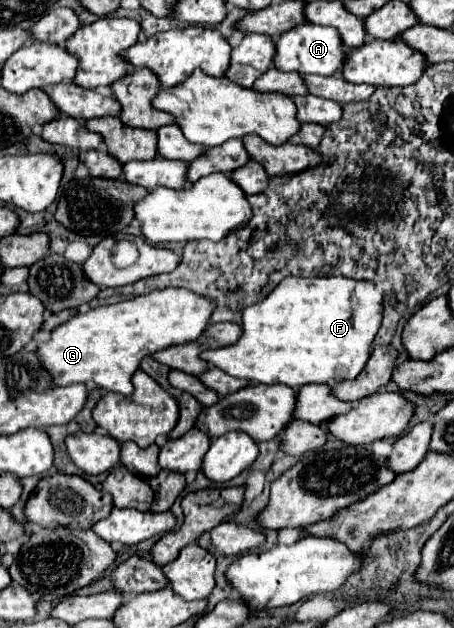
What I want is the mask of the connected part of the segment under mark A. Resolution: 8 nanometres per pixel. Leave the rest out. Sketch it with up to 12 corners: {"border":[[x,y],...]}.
{"border":[[302,23],[274,41],[272,65],[300,75],[338,75],[334,27]]}

